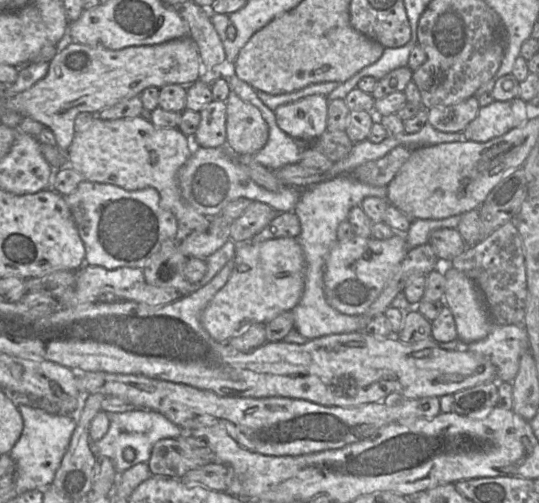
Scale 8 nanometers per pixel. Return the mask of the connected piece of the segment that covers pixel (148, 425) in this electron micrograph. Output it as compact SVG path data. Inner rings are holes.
M132 410L108 415L110 419L109 429L103 438L92 443L92 450L96 456L102 455L112 460L117 477L138 463L148 463L152 448L159 440L175 439L183 434L182 428L156 411ZM127 448L131 448L135 452L135 458L132 461L127 461L123 457L123 452Z

